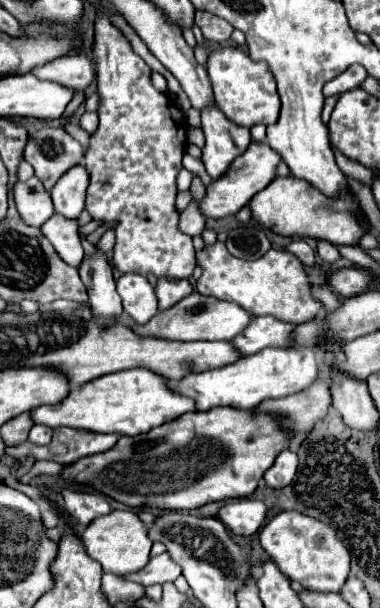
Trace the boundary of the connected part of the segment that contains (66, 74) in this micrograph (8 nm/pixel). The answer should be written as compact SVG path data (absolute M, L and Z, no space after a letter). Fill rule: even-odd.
M77 54L77 56L65 56L57 58L41 68L31 70L41 80L53 80L67 88L83 90L95 80L95 62L91 56Z

